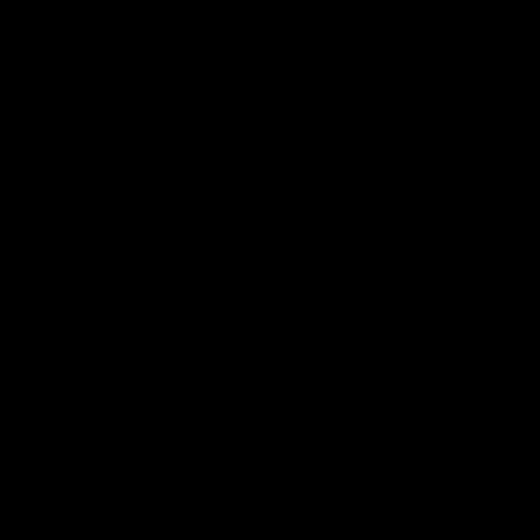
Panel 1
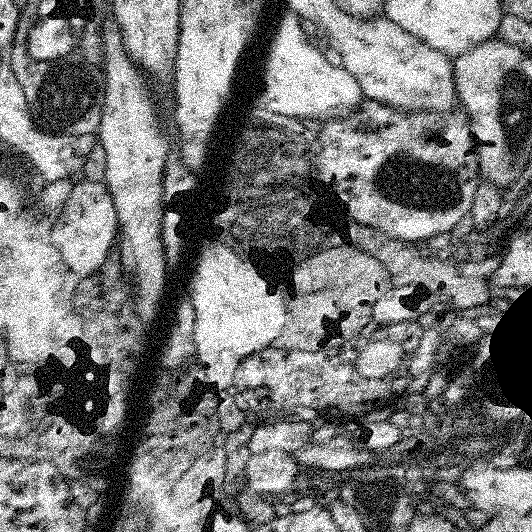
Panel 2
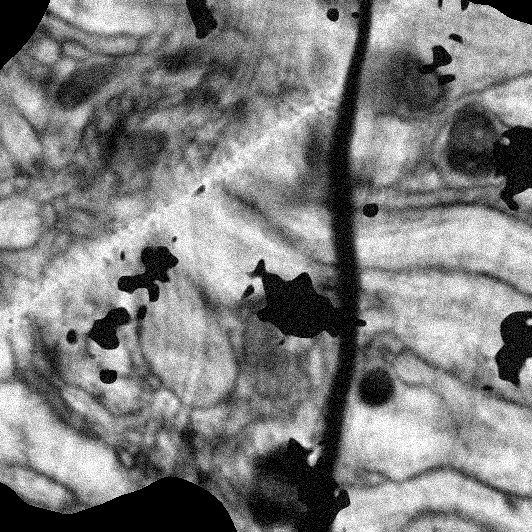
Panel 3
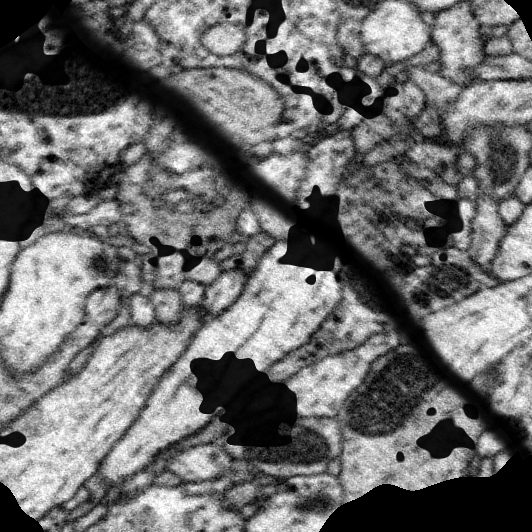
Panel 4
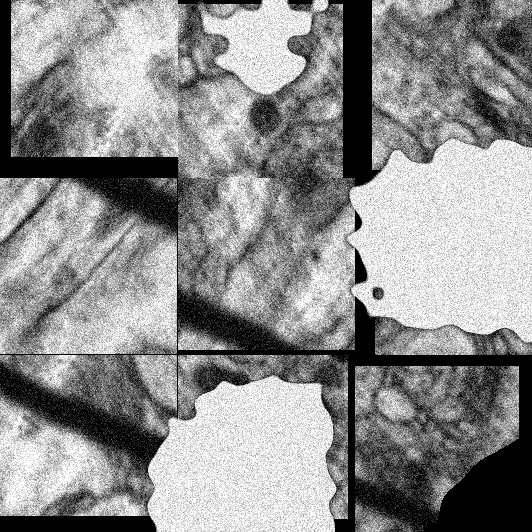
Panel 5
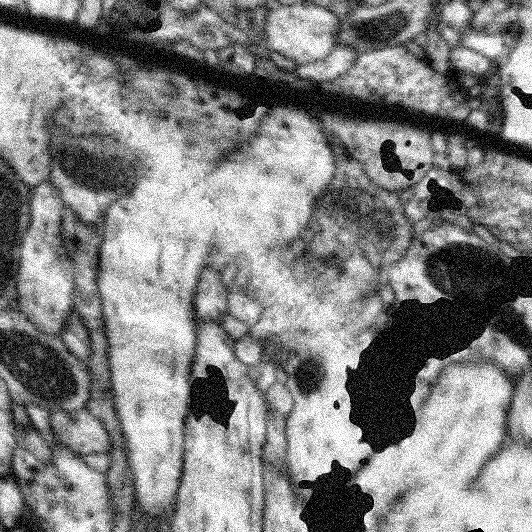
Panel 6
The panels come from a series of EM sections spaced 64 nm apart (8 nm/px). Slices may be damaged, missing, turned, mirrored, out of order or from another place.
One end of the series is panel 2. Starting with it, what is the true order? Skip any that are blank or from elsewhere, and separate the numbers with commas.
2, 5, 3, 6, 4

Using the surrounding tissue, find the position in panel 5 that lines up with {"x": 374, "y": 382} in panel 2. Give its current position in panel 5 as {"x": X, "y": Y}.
{"x": 466, "y": 122}

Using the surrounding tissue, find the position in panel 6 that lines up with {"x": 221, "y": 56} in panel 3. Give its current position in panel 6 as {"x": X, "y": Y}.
{"x": 79, "y": 57}

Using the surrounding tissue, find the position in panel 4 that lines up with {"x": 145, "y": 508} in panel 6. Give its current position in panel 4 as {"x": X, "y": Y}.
{"x": 103, "y": 498}

